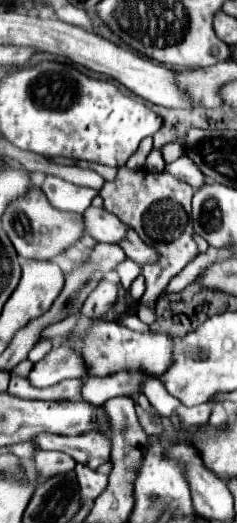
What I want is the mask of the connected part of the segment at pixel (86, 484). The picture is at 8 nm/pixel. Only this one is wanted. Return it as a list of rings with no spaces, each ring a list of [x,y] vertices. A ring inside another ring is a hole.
[[[104,462],[98,468],[90,468],[86,464],[76,464],[76,476],[78,482],[82,484],[82,500],[94,500],[102,488],[108,486],[108,472],[112,470],[112,462]]]

